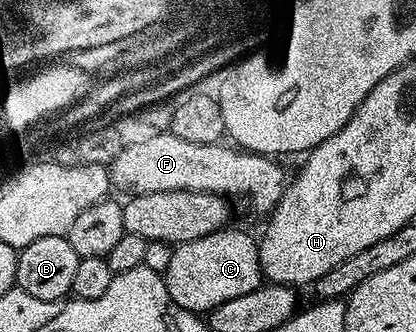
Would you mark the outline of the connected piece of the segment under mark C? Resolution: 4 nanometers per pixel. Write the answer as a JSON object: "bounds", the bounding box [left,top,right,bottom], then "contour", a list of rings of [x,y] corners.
{"bounds":[164,227,264,315],"contour":[[[233,227],[217,229],[212,235],[204,235],[204,239],[173,246],[172,259],[164,276],[168,295],[172,295],[180,307],[199,315],[209,314],[210,310],[220,307],[220,303],[248,295],[248,291],[256,291],[264,284],[258,241]]]}

